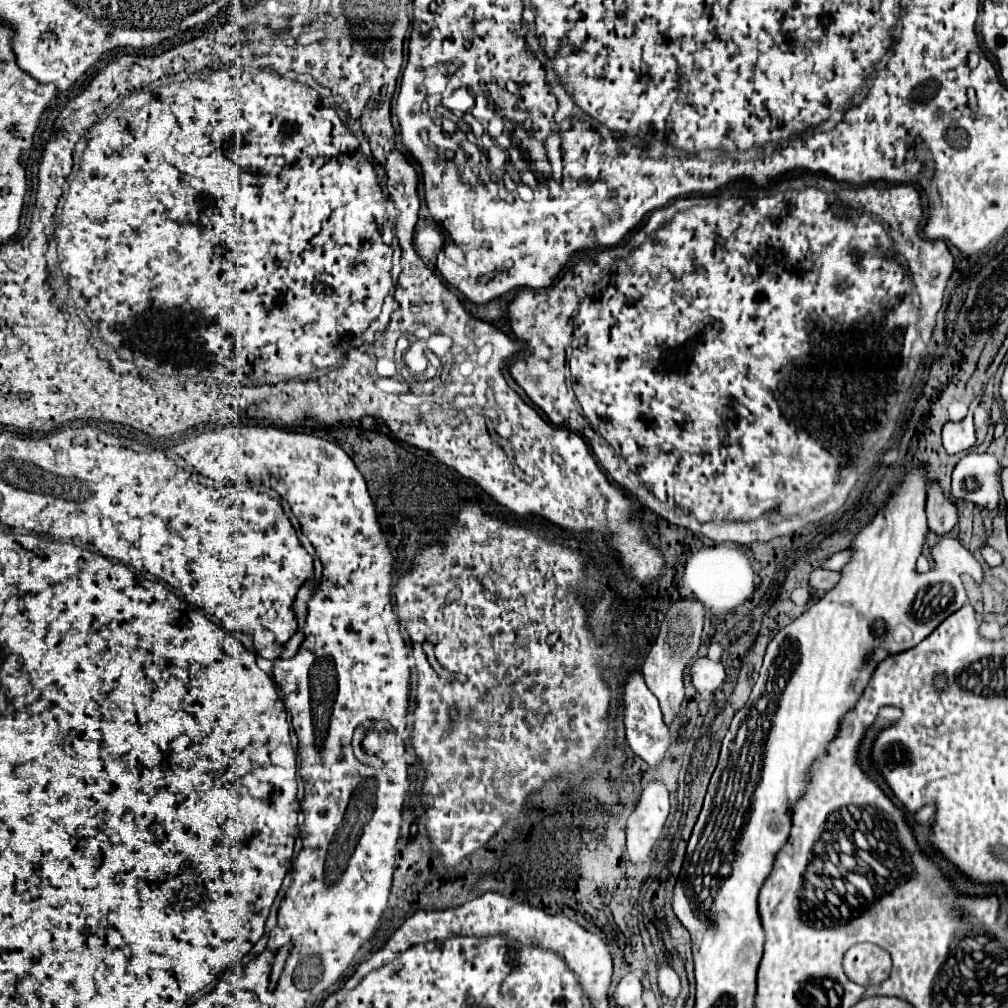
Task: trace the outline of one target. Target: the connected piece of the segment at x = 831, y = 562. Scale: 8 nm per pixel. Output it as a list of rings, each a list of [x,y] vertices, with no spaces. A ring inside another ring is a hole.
[[[845,549],[838,553],[835,553],[829,559],[827,559],[821,566],[823,569],[831,571],[840,571],[841,568],[849,561],[852,556],[852,551]]]

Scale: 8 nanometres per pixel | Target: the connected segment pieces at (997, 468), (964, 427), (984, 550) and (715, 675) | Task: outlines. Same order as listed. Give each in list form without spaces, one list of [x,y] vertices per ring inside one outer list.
[[[969,453],[965,455],[955,471],[951,493],[957,499],[965,499],[981,505],[987,511],[999,507],[1001,497],[1001,465],[991,453]]]
[[[973,409],[959,423],[947,423],[943,427],[943,447],[949,455],[967,451],[975,445],[975,429],[973,429]]]
[[[983,545],[981,547],[981,555],[983,555],[983,559],[987,561],[987,565],[991,565],[991,567],[995,567],[995,565],[1001,565],[1001,555],[993,549],[993,547],[987,547],[987,545]]]
[[[699,657],[693,661],[691,681],[701,695],[711,695],[723,687],[725,669],[721,663],[715,663],[707,657]]]

